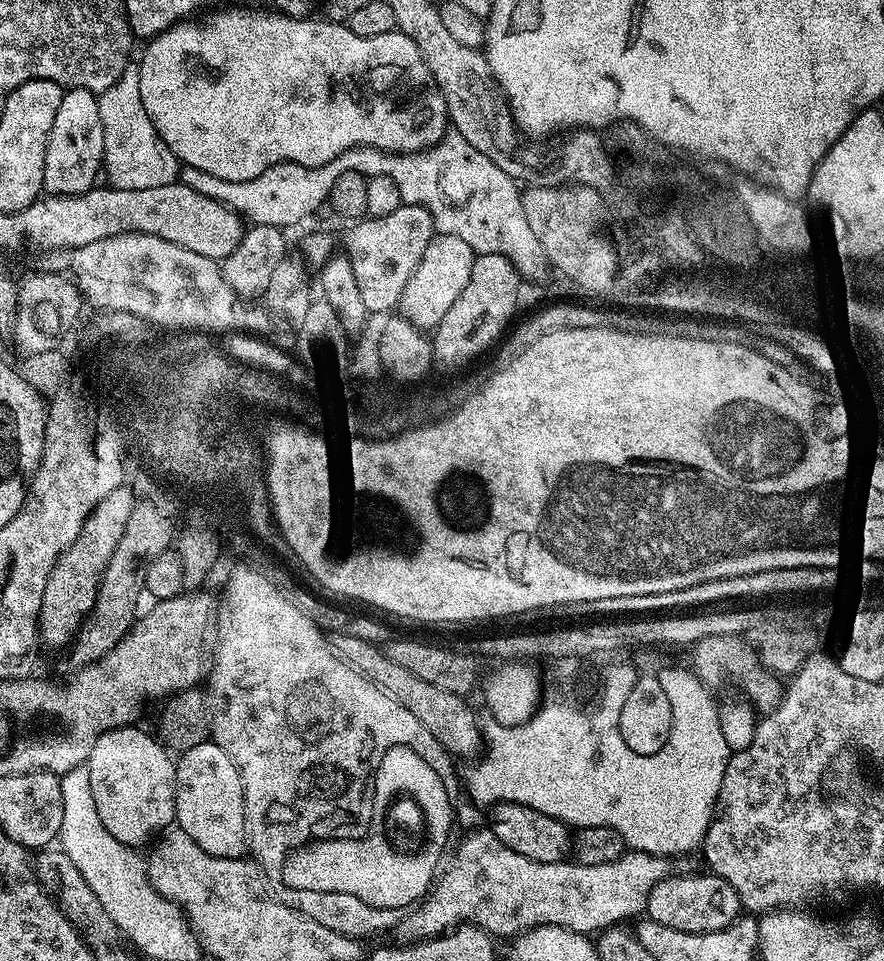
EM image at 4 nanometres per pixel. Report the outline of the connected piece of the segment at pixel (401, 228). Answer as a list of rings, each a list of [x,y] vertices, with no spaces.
[[[401,203],[400,208],[390,214],[365,218],[349,228],[352,229],[344,244],[349,248],[345,248],[346,254],[354,266],[358,290],[362,290],[362,302],[366,302],[369,313],[391,313],[395,309],[392,307],[403,301],[406,282],[414,274],[436,232],[430,210],[417,204]]]

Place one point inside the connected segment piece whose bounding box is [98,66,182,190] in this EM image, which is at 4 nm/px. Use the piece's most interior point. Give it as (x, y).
(135, 157)

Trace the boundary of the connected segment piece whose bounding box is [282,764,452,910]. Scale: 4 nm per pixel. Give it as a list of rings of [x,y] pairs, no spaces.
[[[420,764],[420,772],[416,772],[416,784],[420,784],[420,792],[416,792],[416,796],[420,796],[420,804],[424,804],[424,812],[428,812],[423,825],[426,834],[428,831],[428,841],[421,852],[407,856],[404,852],[395,852],[391,843],[380,844],[380,840],[364,840],[364,844],[324,844],[320,840],[320,848],[301,846],[288,856],[282,867],[285,882],[292,888],[301,888],[301,893],[304,894],[354,894],[379,908],[408,910],[417,902],[423,901],[437,879],[438,869],[441,867],[440,855],[443,854],[444,847],[448,844],[448,835],[452,832],[452,800],[438,773],[429,764]]]

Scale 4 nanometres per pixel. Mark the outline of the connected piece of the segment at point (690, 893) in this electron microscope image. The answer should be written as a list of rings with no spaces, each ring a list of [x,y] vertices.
[[[669,874],[658,881],[654,890],[650,890],[646,909],[647,919],[662,922],[662,926],[670,926],[670,930],[682,930],[690,934],[710,934],[739,920],[742,915],[742,905],[734,886],[730,886],[730,882],[717,876],[703,875]]]

